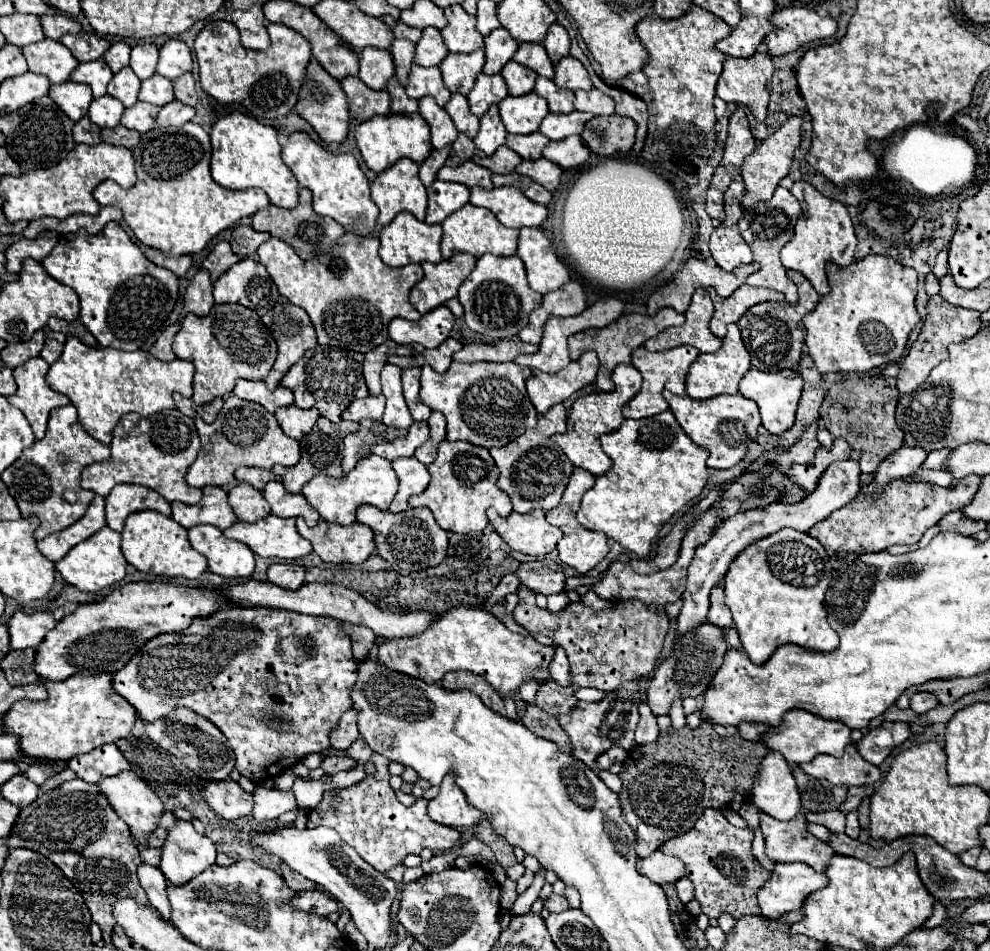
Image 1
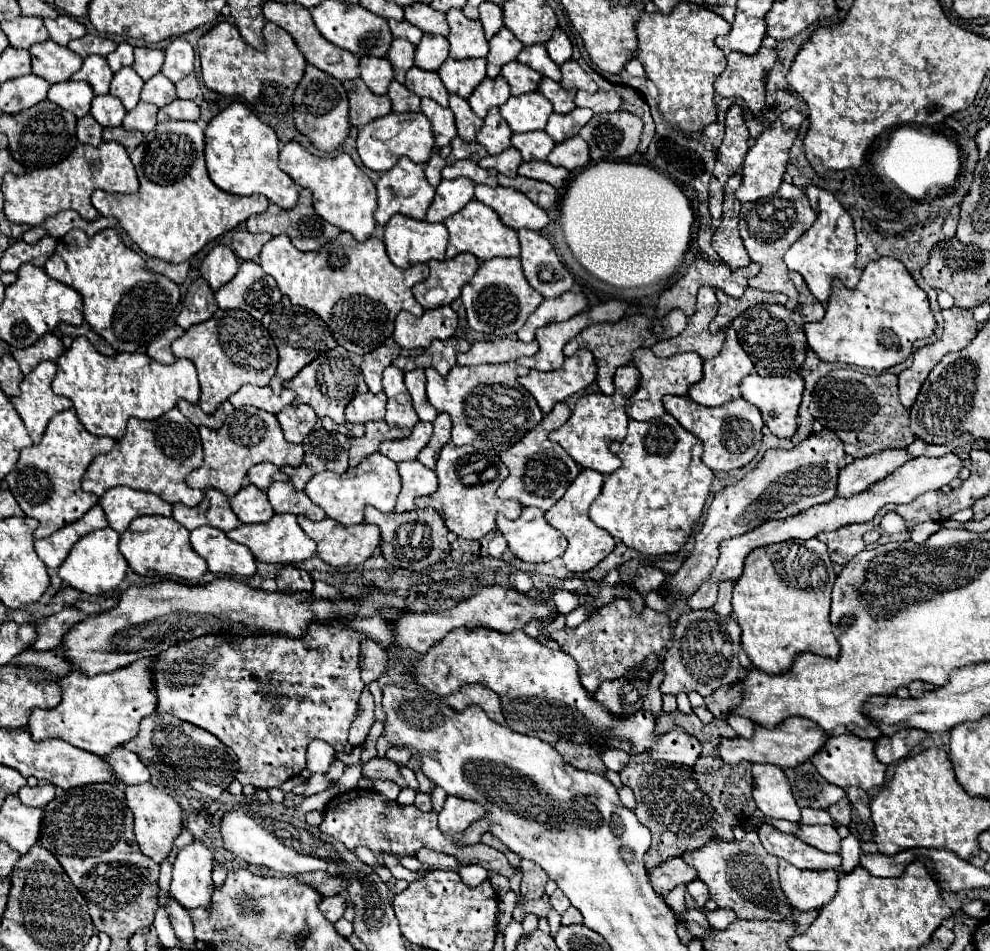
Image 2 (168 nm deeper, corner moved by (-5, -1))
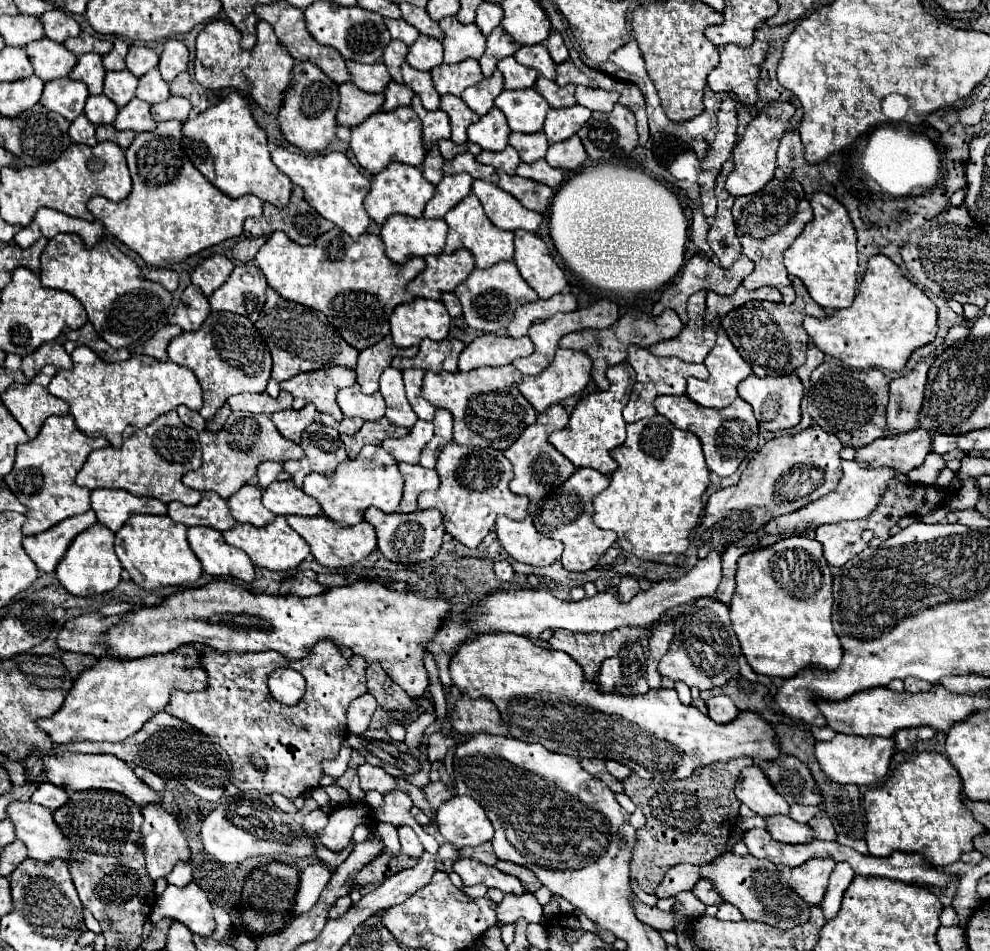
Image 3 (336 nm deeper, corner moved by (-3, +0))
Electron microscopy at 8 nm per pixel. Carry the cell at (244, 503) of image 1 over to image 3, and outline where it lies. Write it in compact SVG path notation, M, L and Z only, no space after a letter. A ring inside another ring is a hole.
M245 484L229 498L229 510L239 524L247 522L251 526L267 526L275 520L275 514L261 502L261 490L251 484Z

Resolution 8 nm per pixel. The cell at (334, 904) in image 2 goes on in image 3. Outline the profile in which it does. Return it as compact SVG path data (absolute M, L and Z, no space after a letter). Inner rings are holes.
M341 896L333 906L331 906L331 910L329 910L329 918L337 918L337 916L343 916L349 908L353 906L353 902L351 902L351 898L349 896Z

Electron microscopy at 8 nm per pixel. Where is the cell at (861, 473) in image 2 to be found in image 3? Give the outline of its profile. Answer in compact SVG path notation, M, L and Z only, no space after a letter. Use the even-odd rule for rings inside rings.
M925 428L911 430L899 436L887 436L869 444L869 448L857 450L855 462L863 468L897 468L899 472L909 472L923 464L925 456L931 452L931 432Z

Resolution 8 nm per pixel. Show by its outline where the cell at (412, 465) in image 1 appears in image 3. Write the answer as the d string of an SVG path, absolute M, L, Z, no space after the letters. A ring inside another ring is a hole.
M399 464L404 479L403 500L399 512L415 512L417 510L417 496L425 490L439 488L439 476L435 470L427 470L419 464Z

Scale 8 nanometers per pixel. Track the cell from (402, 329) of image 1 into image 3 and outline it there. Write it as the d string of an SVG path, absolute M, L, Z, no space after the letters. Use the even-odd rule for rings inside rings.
M413 298L413 302L399 304L391 314L391 336L395 346L419 346L423 338L445 340L449 334L451 316L443 302Z

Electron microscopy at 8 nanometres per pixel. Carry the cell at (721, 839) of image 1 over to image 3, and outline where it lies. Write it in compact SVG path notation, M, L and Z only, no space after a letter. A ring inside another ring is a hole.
M725 852L723 856L717 856L711 864L701 866L701 876L709 878L721 898L725 902L735 904L745 920L755 920L755 922L765 922L773 928L789 930L795 926L801 926L809 920L809 904L797 896L789 884L781 878L777 866L769 860L759 860L753 858L751 854L747 856L737 856L733 852Z

